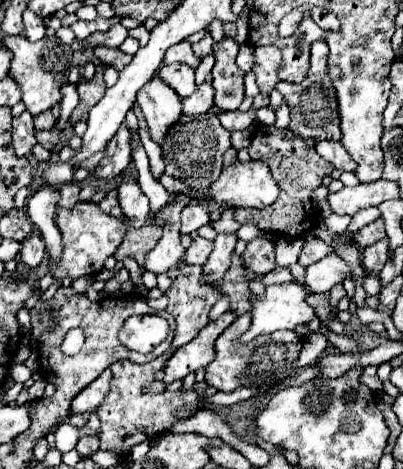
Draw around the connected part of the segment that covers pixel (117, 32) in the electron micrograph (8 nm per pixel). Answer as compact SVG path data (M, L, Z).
M116 23L116 25L112 25L106 33L94 33L94 35L90 35L88 37L88 47L98 47L98 45L106 45L106 47L116 47L116 45L120 45L124 39L128 37L128 29L126 27L122 27L120 23Z

